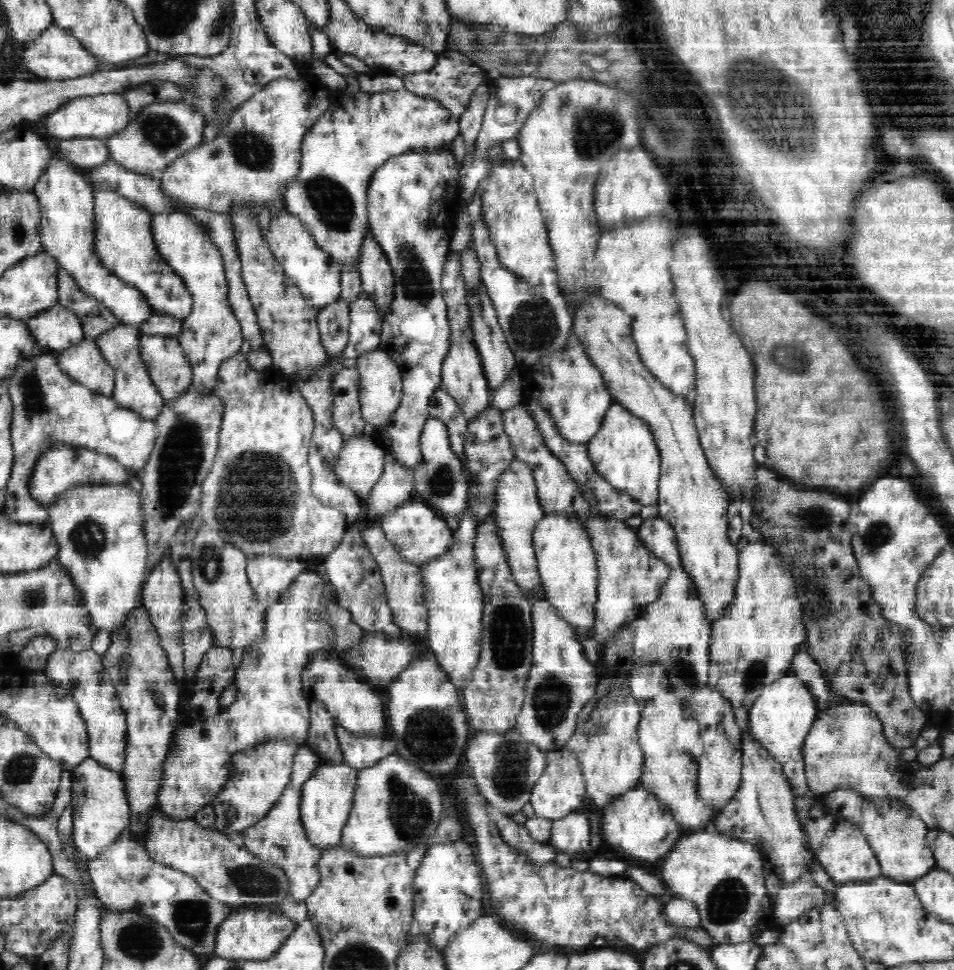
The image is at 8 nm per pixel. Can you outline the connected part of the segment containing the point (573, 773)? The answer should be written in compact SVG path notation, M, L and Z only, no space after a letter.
M567 746L556 750L549 750L547 753L547 765L542 776L537 780L530 800L535 815L540 818L549 818L551 821L562 818L571 812L581 810L586 798L586 781L582 774L580 761L576 759L576 754L568 750Z

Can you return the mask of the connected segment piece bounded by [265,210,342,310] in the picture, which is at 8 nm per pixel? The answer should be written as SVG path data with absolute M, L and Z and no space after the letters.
M282 210L274 215L265 240L308 306L319 310L341 299L341 264L319 248L312 233L295 214Z

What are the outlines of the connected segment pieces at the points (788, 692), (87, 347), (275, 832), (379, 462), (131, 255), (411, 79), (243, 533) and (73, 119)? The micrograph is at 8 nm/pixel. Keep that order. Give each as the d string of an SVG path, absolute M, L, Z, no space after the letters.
M795 674L782 675L761 690L760 696L748 712L752 737L768 749L768 753L778 761L788 779L793 795L797 800L809 790L803 757L804 740L817 720L819 709L813 694L804 681Z
M87 338L78 342L72 349L62 350L55 356L60 369L70 378L84 383L91 391L113 396L115 372L109 362L101 356L94 340Z
M303 745L294 758L290 782L282 791L276 804L256 824L244 829L237 837L237 841L254 856L264 862L272 862L273 866L283 870L289 881L289 894L296 901L304 902L320 882L321 849L309 844L300 818L301 788L320 765L321 762L316 754Z
M357 435L346 439L336 462L333 474L350 488L361 501L367 501L384 472L385 450L379 439Z
M96 189L93 191L93 216L96 218L93 248L95 248L95 256L99 258L101 265L124 282L140 290L154 312L170 315L178 320L186 318L192 312L192 293L186 288L183 278L180 278L176 271L161 257L161 254L157 252L152 236L152 213L143 207L139 207L134 201L128 200L124 195L116 193L116 191Z
M446 48L437 53L435 65L428 71L416 71L402 76L405 90L422 97L432 98L445 106L452 116L460 118L478 86L484 84L484 70L466 55Z
M238 352L238 354L228 357L220 366L218 374L218 383L215 386L215 395L224 406L224 414L222 416L221 430L219 434L219 446L216 457L212 464L212 468L208 471L203 483L203 498L199 509L199 517L203 522L208 523L212 529L216 529L218 534L228 543L237 546L249 556L254 554L266 554L272 557L279 557L284 559L298 559L307 561L310 559L319 560L323 562L337 546L347 532L346 515L340 512L336 507L326 506L320 502L312 491L312 472L308 463L311 439L313 438L313 430L315 428L315 420L312 409L307 403L307 400L302 396L298 387L293 385L293 380L284 375L280 370L273 365L262 370L252 368L247 361L246 354Z
M124 94L84 95L70 99L58 110L52 111L41 119L41 129L48 130L52 137L71 139L78 137L110 137L124 130L131 122L134 113L126 102Z

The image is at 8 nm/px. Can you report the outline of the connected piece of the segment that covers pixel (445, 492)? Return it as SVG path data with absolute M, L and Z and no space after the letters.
M429 416L421 435L421 460L414 468L415 488L421 501L436 508L443 516L462 514L469 506L469 483L465 477L463 463L452 451L448 428L442 419Z

